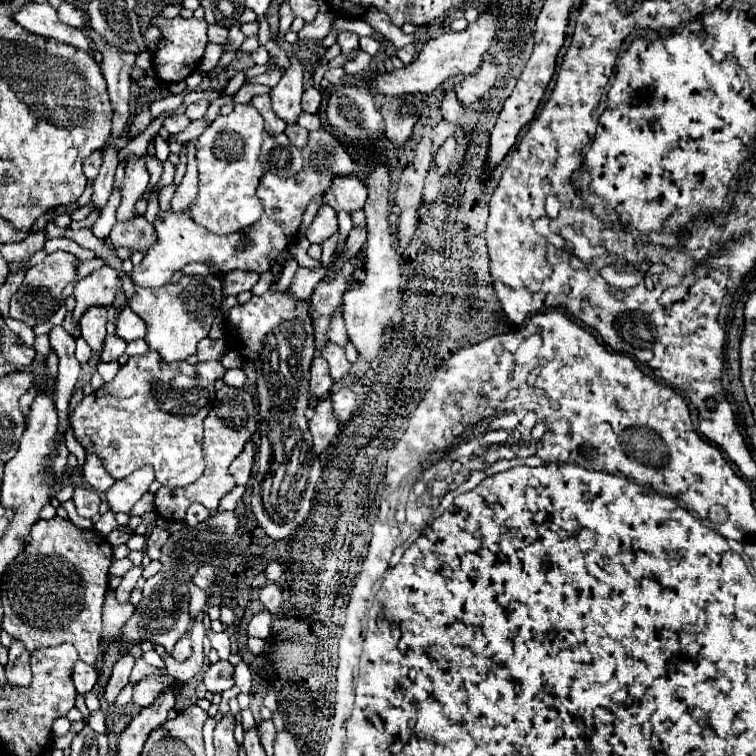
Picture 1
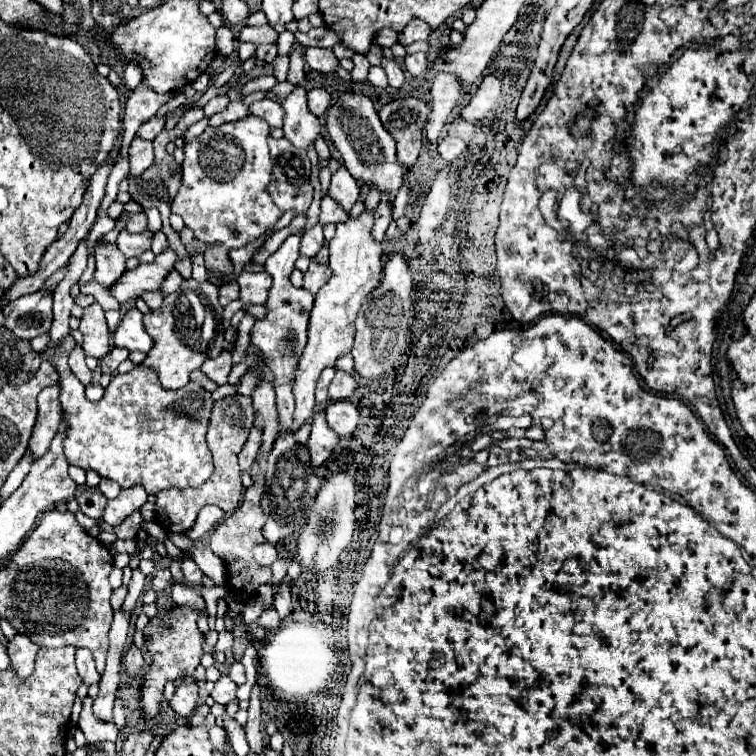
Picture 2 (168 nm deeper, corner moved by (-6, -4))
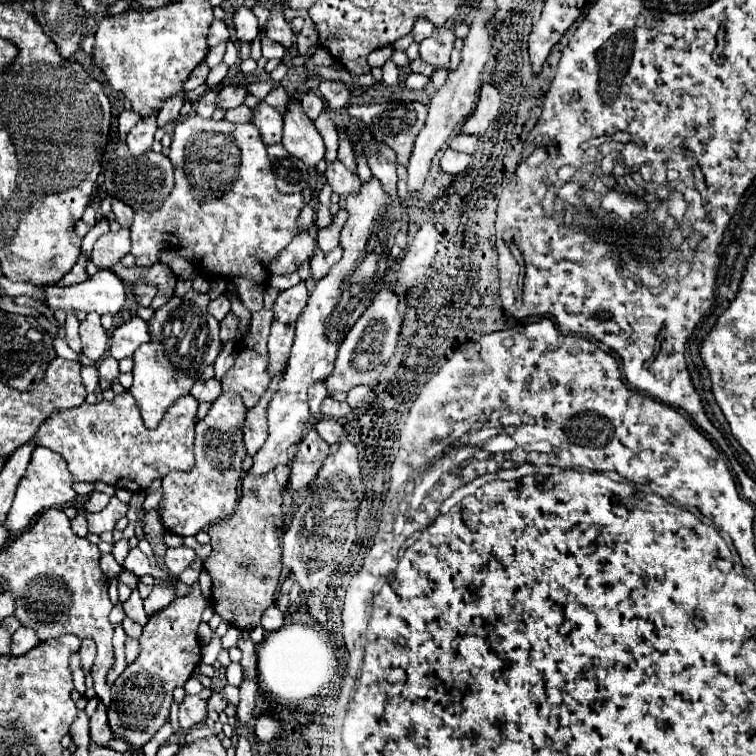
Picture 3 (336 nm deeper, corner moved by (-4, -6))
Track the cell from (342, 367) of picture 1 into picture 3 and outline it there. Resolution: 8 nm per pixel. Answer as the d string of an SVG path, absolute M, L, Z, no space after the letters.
M326 397L324 401L322 401L322 407L320 407L320 411L322 411L322 415L324 417L332 417L332 419L344 419L352 409L350 409L350 405L346 403L346 401L336 401L334 397Z

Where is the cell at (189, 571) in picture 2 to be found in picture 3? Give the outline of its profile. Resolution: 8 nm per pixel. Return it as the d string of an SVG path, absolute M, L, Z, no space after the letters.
M176 547L176 549L168 549L166 555L164 555L164 563L168 567L168 571L172 575L180 575L184 569L190 567L190 563L196 559L196 553L194 549L188 549L188 547Z

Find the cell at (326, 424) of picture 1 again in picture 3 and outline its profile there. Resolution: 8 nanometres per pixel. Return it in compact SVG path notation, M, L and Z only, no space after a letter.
M312 427L306 437L300 443L298 455L294 459L294 465L290 465L290 487L296 491L300 487L306 487L322 467L324 459L330 455L330 445L316 435L316 429Z

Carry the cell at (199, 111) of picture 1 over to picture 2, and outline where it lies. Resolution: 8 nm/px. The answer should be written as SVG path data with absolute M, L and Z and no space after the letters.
M218 95L218 97L210 99L210 101L204 105L204 113L206 113L206 117L212 117L214 113L220 113L220 111L224 111L224 109L228 107L228 103L230 103L228 95Z

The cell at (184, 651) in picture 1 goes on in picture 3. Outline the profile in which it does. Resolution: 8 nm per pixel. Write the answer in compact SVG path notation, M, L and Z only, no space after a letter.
M196 583L186 597L176 597L166 609L148 619L140 635L140 655L114 681L108 723L116 737L126 739L130 745L142 747L168 721L172 691L182 687L200 663L200 643L196 633L206 605L208 603Z

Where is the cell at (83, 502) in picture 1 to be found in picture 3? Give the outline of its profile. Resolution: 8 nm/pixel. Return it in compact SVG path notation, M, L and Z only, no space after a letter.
M92 493L90 499L84 503L84 511L86 513L96 513L96 511L102 511L106 505L108 505L108 495L104 493Z

